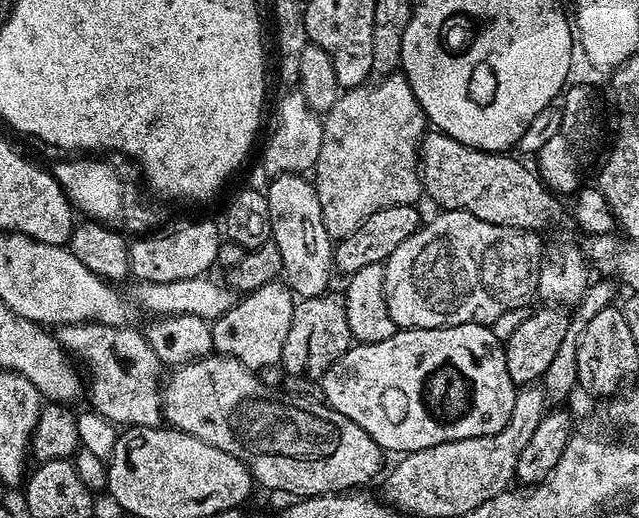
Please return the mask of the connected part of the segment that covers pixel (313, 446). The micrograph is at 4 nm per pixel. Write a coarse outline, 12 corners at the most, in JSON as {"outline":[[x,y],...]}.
{"outline":[[232,356],[178,365],[164,421],[291,498],[362,489],[357,422]]}

